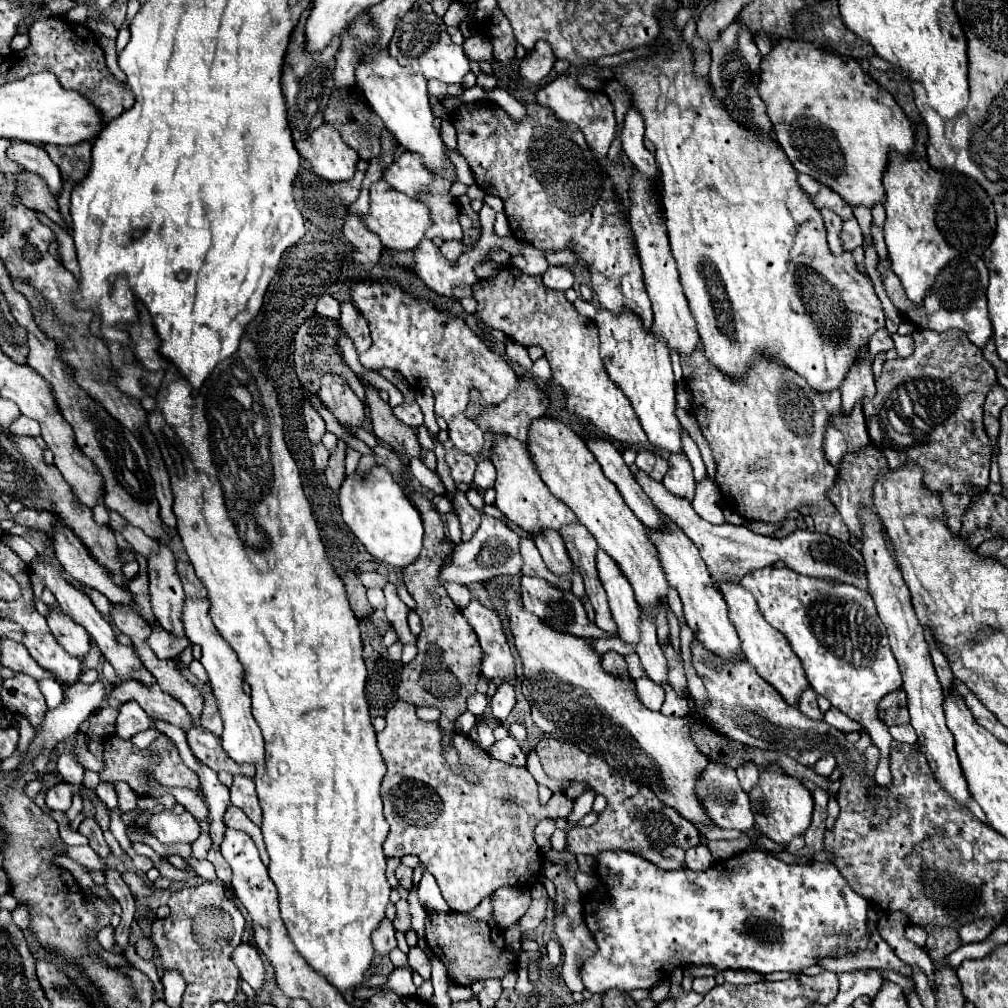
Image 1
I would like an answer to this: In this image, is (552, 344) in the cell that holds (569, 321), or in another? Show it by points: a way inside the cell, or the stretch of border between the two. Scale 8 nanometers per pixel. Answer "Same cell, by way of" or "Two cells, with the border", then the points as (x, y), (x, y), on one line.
Same cell, by way of (557, 333)

